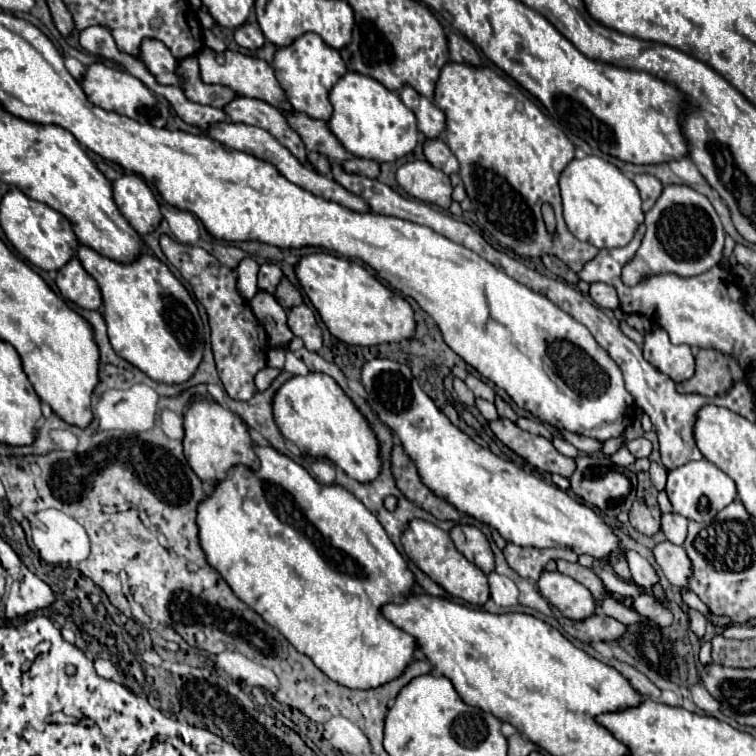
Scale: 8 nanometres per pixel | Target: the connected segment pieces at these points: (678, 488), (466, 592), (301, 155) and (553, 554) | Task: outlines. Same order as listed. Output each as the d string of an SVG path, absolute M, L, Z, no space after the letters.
M706 459L690 461L688 465L682 465L674 471L670 471L668 473L668 483L666 483L666 493L668 493L668 499L674 507L674 511L684 515L686 519L692 519L692 521L710 521L710 519L714 519L738 495L734 481L726 473L716 469L716 465L712 465Z
M412 519L408 523L408 529L404 531L402 537L402 547L404 553L432 579L436 581L440 587L444 587L452 597L464 599L470 605L484 605L490 597L488 591L488 579L484 573L480 573L480 569L476 569L476 565L472 565L454 545L452 537L448 531L440 529L438 525L424 521L424 519Z
M238 97L236 101L232 101L232 105L226 105L224 111L228 113L230 121L234 121L234 123L246 123L246 125L254 125L254 127L260 127L260 129L268 131L284 147L288 147L290 153L302 165L310 167L310 163L306 159L304 143L300 141L300 137L296 137L296 131L288 125L286 117L276 107L272 107L264 101L258 101L258 99Z
M508 543L504 547L504 555L508 565L520 573L520 577L536 583L542 575L544 565L550 559L566 559L574 563L574 553L570 549L536 549L536 547L520 547L514 543Z

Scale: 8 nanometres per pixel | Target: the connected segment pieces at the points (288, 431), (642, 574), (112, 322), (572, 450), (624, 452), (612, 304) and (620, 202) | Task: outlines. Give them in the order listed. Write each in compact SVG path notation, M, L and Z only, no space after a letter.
M308 373L306 377L288 379L276 391L272 407L280 433L296 443L302 453L318 459L330 459L358 483L372 483L380 475L382 457L378 437L366 417L330 375Z
M628 551L628 557L626 557L628 565L630 565L630 571L632 571L632 577L634 577L634 583L652 591L654 585L658 585L660 577L656 573L656 569L650 565L648 559L644 559L642 555L638 555L636 551Z
M80 245L76 253L84 269L100 285L104 319L114 351L156 383L186 383L204 357L204 325L186 287L160 259L148 253L126 265L102 257L84 245Z
M554 437L552 439L552 443L554 443L554 447L562 453L562 455L566 455L566 457L578 457L578 449L574 447L574 445L570 445L570 443L566 443L562 437Z
M625 446L621 447L612 457L611 461L615 466L626 468L634 463L636 458L626 449Z
M592 283L590 285L590 297L594 299L596 305L600 305L602 309L618 309L618 293L612 285L604 285L604 283Z
M590 155L586 159L570 161L560 175L560 191L564 201L564 219L570 233L598 249L626 247L638 225L644 221L642 201L634 181L622 175L616 165L600 157Z

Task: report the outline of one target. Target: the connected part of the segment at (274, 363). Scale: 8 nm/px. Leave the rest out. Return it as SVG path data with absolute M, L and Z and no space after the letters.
M270 349L270 353L268 353L268 367L282 369L284 361L286 361L286 349Z

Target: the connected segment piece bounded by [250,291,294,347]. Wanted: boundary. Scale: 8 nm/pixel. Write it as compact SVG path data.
M258 291L258 295L250 301L250 305L256 319L268 333L270 347L288 347L294 335L286 325L286 311L278 305L274 295Z

